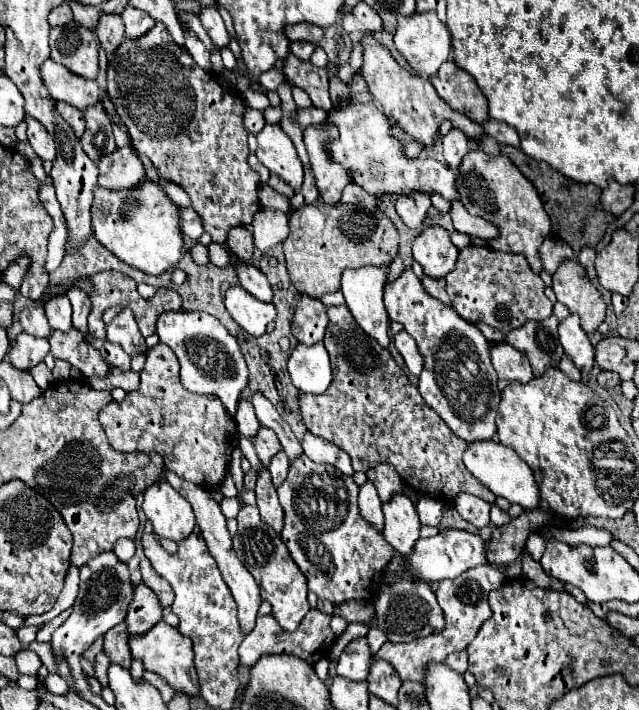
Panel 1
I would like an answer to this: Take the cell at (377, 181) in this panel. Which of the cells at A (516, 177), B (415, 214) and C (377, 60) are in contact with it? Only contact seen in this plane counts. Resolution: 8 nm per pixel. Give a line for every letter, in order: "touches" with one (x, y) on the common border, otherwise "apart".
A: touches (454, 185)
B: touches (414, 192)
C: touches (382, 109)

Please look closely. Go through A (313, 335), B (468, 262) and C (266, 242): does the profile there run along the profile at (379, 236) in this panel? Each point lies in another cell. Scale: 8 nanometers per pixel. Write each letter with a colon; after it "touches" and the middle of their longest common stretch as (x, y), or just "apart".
A: touches (310, 295)
B: apart
C: touches (288, 230)

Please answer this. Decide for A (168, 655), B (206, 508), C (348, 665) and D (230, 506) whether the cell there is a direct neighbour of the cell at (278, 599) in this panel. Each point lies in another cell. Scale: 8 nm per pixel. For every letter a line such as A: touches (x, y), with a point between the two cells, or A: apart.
A: apart
B: touches (246, 569)
C: apart
D: touches (238, 511)

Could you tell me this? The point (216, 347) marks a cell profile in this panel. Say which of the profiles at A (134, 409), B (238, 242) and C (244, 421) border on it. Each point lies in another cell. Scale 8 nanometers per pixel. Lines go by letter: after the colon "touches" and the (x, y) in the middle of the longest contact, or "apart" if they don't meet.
A: touches (188, 389)
B: apart
C: touches (236, 407)

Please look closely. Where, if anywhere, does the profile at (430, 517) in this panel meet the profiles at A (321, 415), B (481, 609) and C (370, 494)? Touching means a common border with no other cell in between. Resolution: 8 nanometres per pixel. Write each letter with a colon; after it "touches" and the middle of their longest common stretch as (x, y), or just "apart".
A: touches (433, 497)
B: apart
C: apart

